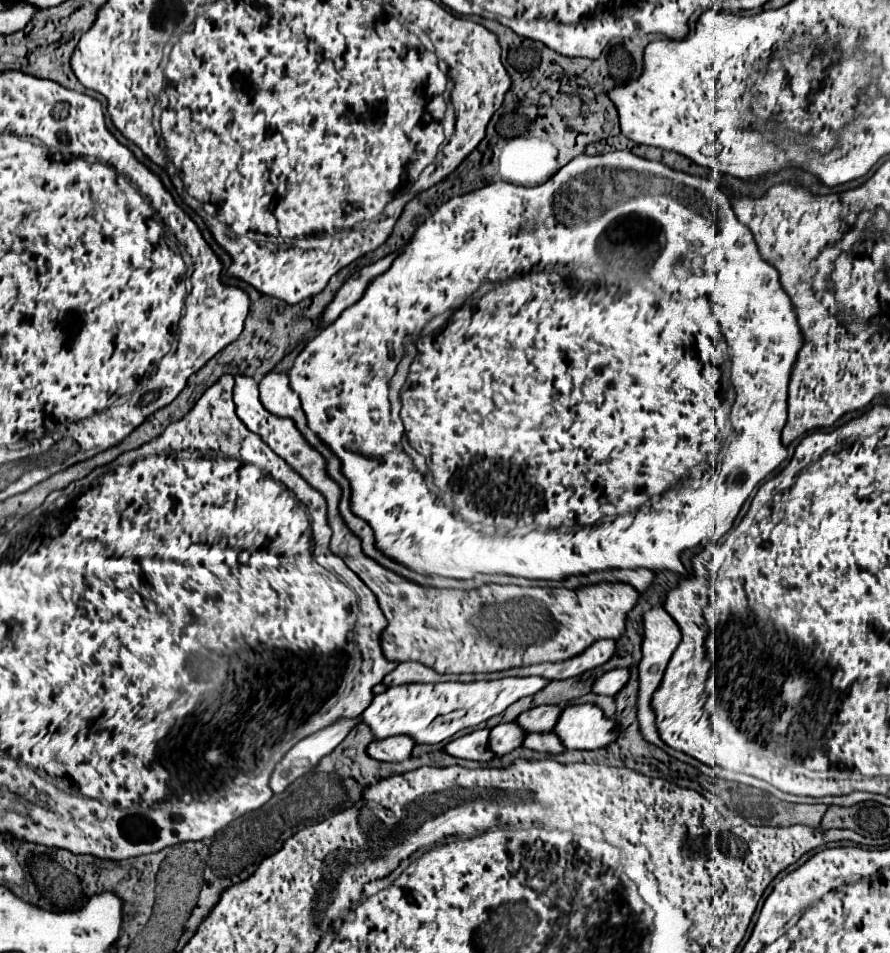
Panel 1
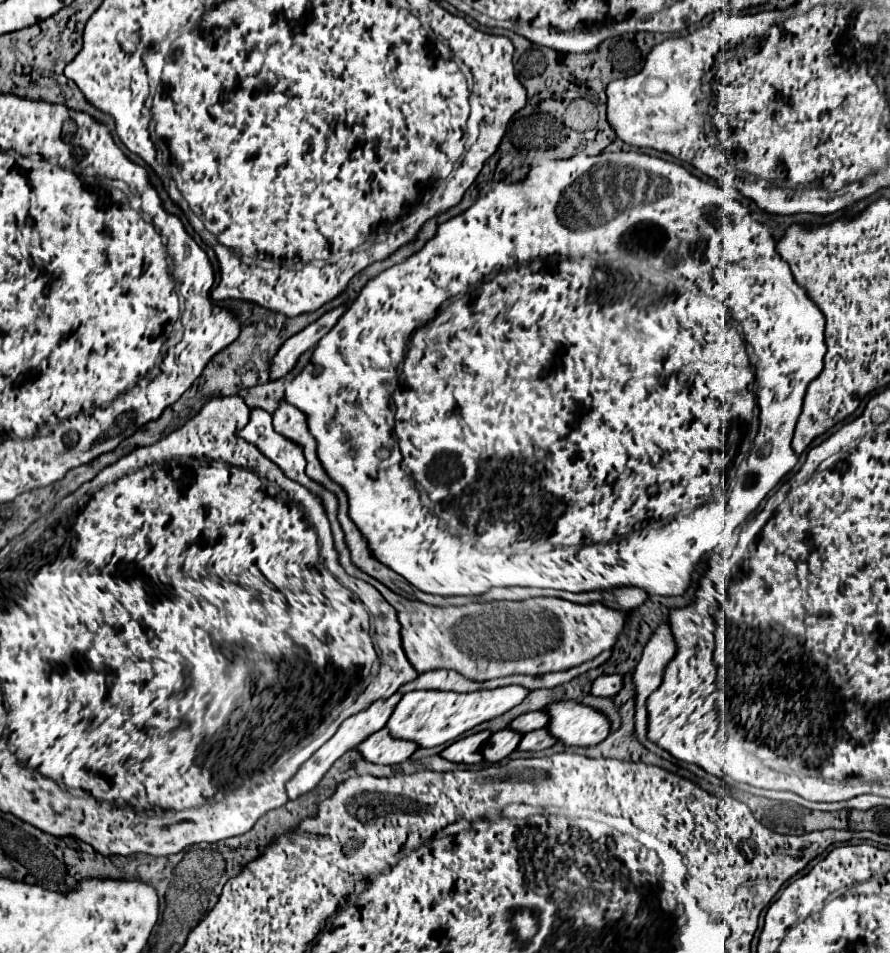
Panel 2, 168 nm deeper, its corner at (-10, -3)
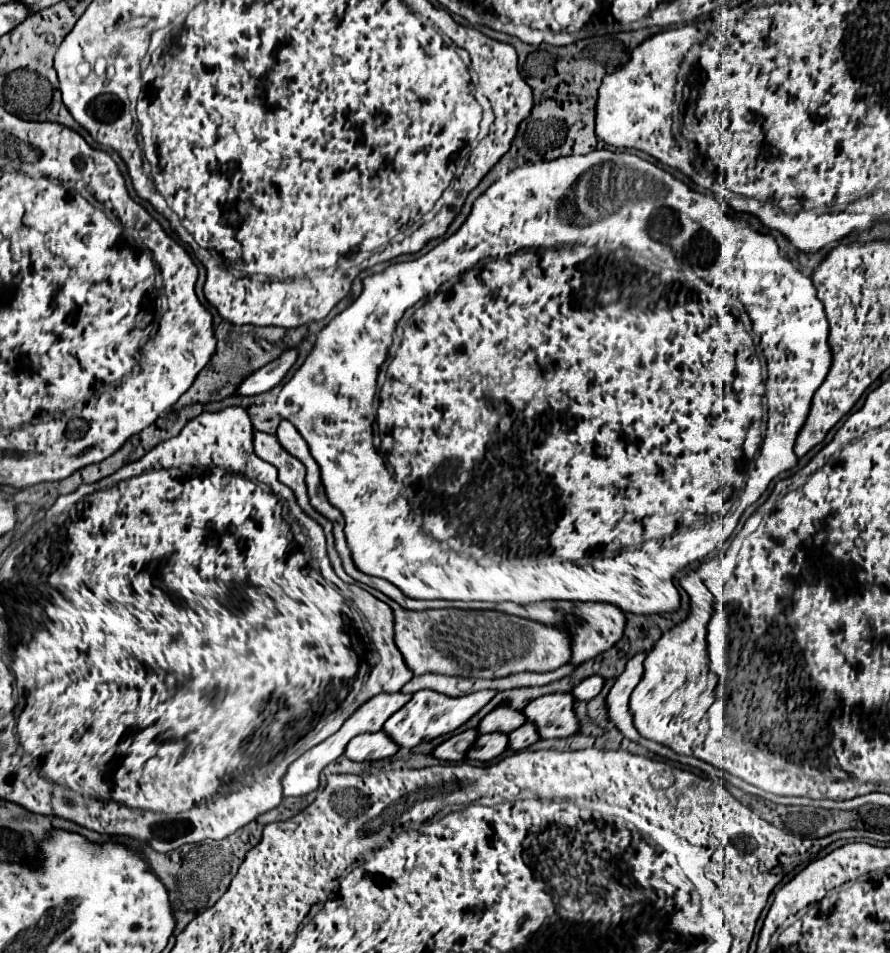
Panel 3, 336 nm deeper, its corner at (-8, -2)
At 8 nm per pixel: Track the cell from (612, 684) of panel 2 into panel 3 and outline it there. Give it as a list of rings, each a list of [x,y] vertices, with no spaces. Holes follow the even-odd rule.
[[[592,675],[584,681],[580,681],[576,685],[576,689],[572,689],[572,695],[574,695],[576,701],[590,701],[592,697],[596,697],[600,693],[602,685],[604,685],[604,679],[598,677],[598,675]]]

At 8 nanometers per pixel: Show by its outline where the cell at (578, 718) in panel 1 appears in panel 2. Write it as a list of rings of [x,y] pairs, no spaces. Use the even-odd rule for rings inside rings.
[[[554,702],[548,710],[548,732],[566,746],[596,746],[610,734],[610,722],[604,714],[578,702]]]

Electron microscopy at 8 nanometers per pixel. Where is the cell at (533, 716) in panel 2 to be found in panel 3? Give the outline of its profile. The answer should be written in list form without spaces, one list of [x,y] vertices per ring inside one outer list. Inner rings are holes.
[[[498,707],[494,711],[490,711],[476,727],[478,733],[510,733],[514,729],[518,729],[520,725],[526,723],[526,717],[516,711],[516,709],[508,709],[508,707]]]

